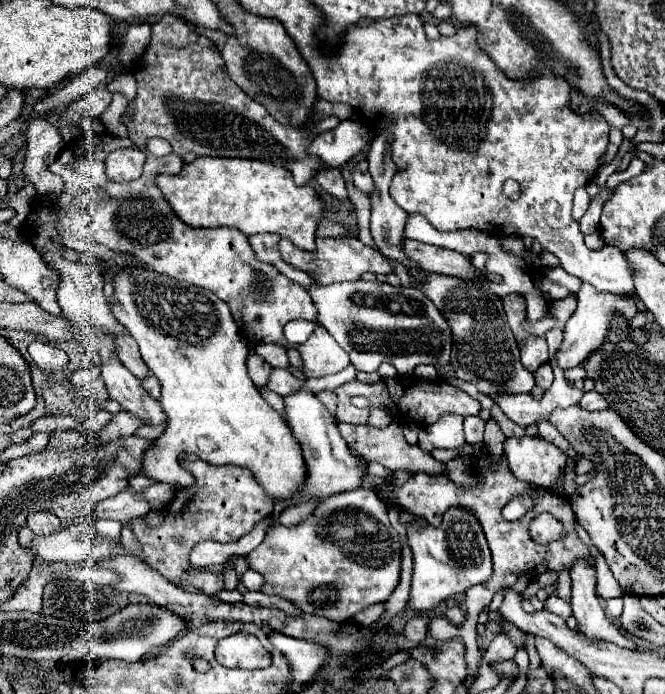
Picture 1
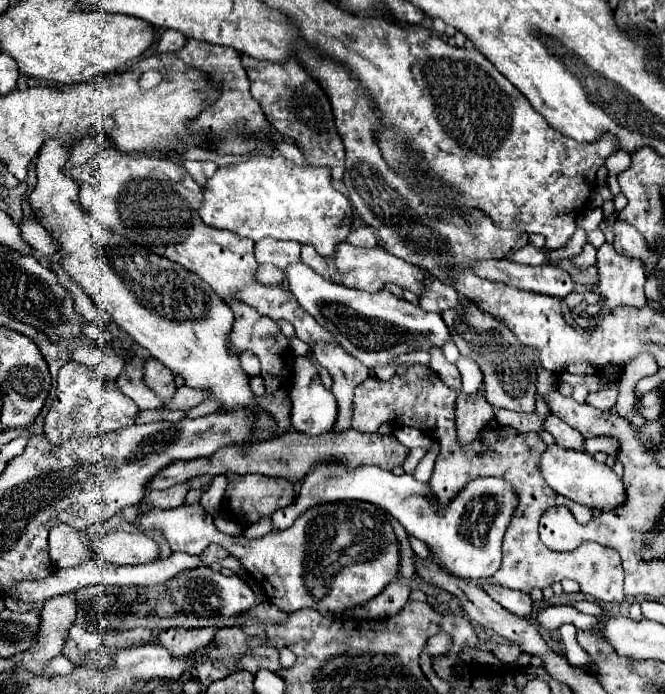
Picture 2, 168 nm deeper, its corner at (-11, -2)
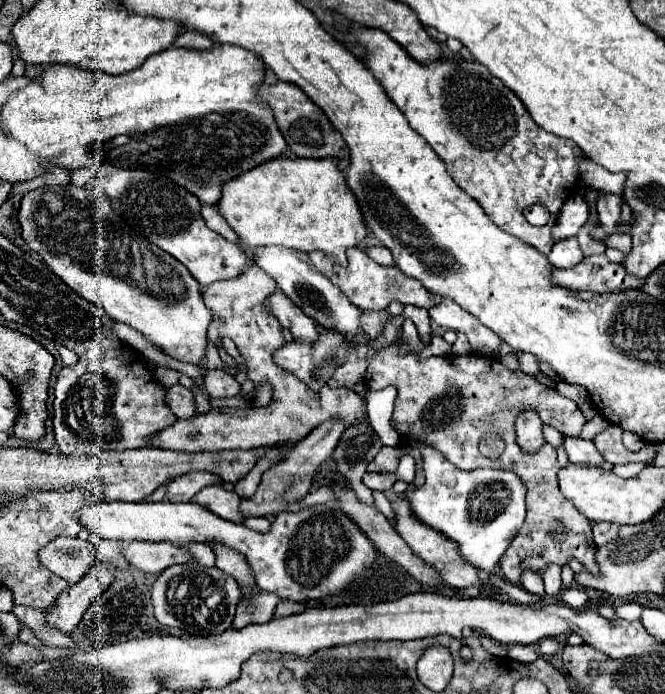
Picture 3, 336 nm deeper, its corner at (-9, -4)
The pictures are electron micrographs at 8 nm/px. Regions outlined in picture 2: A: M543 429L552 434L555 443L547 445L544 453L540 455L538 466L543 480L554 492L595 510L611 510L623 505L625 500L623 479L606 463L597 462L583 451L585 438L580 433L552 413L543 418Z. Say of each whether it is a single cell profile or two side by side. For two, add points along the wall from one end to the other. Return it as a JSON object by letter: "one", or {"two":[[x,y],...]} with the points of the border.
{"A":{"two":[[555,443],[565,448],[582,451]]}}

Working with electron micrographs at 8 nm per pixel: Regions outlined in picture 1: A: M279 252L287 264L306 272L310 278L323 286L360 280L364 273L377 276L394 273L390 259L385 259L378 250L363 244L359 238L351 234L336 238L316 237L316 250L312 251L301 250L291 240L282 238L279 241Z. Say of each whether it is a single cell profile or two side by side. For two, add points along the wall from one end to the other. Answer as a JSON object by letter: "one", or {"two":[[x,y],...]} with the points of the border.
{"A":"one"}

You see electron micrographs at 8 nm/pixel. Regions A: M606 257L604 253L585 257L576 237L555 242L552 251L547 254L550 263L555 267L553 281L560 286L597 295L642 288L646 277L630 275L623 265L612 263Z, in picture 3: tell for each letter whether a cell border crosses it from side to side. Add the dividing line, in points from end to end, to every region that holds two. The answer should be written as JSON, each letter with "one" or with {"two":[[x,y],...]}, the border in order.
{"A":{"two":[[585,258],[572,267],[555,269]]}}

